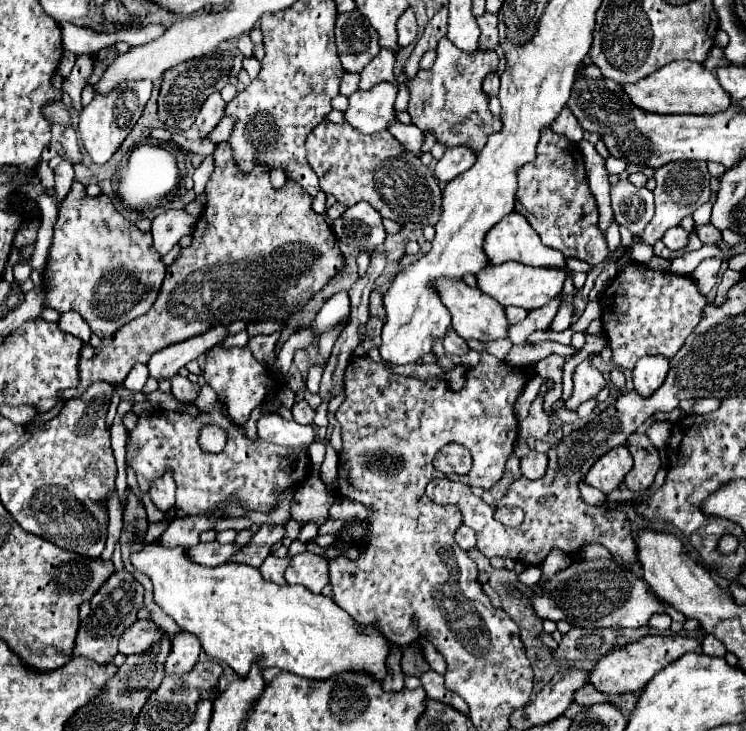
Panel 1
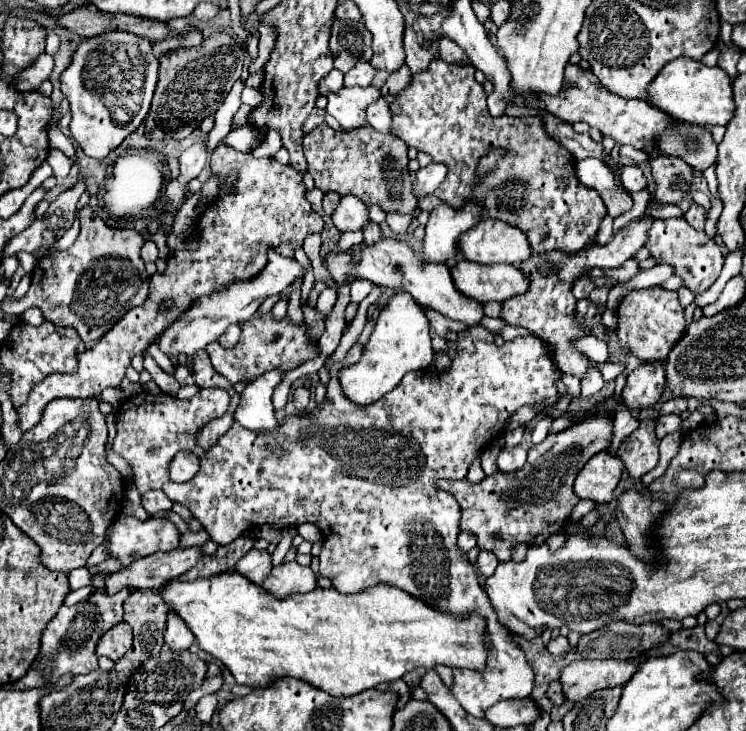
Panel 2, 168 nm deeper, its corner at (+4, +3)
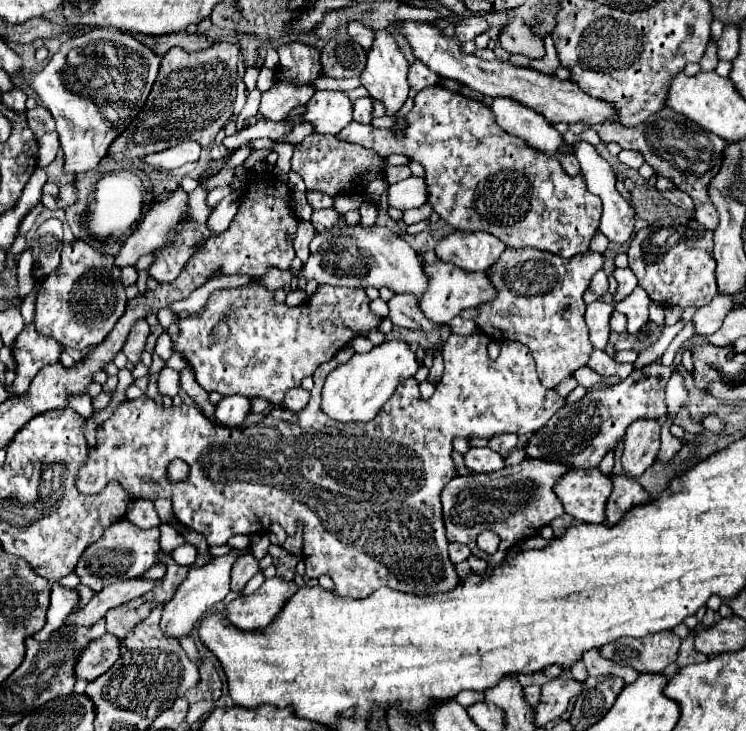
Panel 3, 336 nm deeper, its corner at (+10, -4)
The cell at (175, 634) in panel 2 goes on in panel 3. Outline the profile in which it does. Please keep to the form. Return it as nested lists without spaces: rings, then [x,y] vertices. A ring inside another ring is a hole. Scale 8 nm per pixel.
[[[249,549],[243,551],[235,551],[233,555],[225,555],[225,557],[215,557],[211,563],[203,565],[203,567],[193,567],[187,575],[187,579],[179,585],[175,597],[165,605],[163,609],[163,617],[161,617],[161,631],[165,631],[165,635],[169,637],[177,637],[181,639],[183,635],[193,633],[197,619],[201,619],[211,605],[219,603],[227,593],[229,593],[229,573],[231,573],[231,565],[237,559],[239,553],[247,553]]]

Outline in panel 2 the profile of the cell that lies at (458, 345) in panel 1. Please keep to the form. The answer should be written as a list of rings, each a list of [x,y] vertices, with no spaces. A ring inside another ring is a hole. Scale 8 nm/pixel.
[[[429,308],[425,310],[425,316],[431,320],[431,328],[433,328],[433,330],[437,332],[437,336],[441,336],[441,338],[445,338],[447,332],[461,332],[467,328],[466,324],[445,318],[443,314],[439,314],[439,312],[435,312],[435,310],[429,310]]]

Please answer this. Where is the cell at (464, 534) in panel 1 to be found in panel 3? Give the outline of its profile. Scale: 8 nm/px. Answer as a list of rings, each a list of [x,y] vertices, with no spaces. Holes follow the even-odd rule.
[[[451,543],[451,545],[449,545],[449,557],[451,557],[453,563],[465,561],[469,555],[471,555],[471,551],[469,551],[469,547],[465,547],[463,543]]]

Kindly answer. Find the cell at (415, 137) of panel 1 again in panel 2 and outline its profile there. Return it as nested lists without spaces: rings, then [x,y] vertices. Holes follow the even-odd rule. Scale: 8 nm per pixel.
[[[383,96],[367,106],[367,122],[379,132],[387,132],[387,126],[391,126],[391,112],[387,106],[389,104]]]

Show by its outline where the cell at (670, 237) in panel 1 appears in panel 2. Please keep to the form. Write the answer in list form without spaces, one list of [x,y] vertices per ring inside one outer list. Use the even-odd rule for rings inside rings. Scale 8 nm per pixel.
[[[683,216],[655,220],[647,232],[645,248],[653,258],[657,258],[657,264],[673,266],[673,274],[679,276],[683,280],[683,286],[689,288],[693,294],[705,292],[717,280],[723,266],[723,252],[717,242],[703,230],[695,230],[693,226],[689,226]]]

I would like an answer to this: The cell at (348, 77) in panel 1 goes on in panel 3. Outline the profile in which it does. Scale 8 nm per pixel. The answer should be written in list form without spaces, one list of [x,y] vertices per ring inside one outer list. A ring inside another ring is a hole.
[[[275,83],[269,91],[263,93],[259,113],[267,119],[281,121],[295,107],[305,107],[305,103],[313,97],[313,93],[315,93],[315,87],[311,87],[311,85]]]

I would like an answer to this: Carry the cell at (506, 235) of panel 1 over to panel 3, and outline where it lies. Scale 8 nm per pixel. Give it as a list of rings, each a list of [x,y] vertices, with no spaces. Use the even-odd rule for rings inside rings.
[[[453,231],[437,243],[435,253],[441,261],[453,263],[465,271],[489,271],[505,249],[507,245],[501,243],[501,239],[485,231]]]

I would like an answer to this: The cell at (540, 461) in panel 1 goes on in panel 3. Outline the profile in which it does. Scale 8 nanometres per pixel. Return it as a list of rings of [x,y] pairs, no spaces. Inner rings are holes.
[[[471,447],[463,457],[465,457],[465,465],[475,473],[493,473],[505,467],[505,457],[491,451],[489,447],[483,447],[483,449]]]

